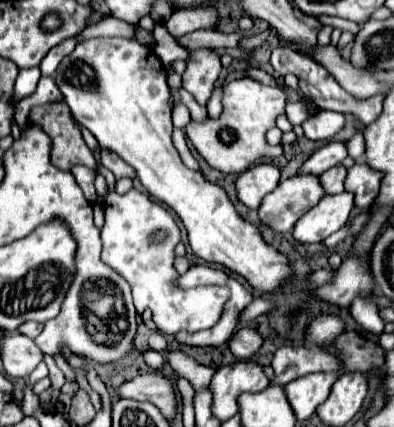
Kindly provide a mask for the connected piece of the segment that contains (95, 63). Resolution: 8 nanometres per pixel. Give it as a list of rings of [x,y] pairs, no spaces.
[[[125,38],[83,40],[77,44],[77,48],[69,56],[65,56],[61,60],[53,78],[55,78],[57,88],[63,94],[63,100],[71,108],[73,118],[97,138],[101,148],[109,148],[109,150],[117,152],[129,166],[133,166],[143,188],[153,198],[167,204],[181,218],[181,222],[187,230],[187,236],[189,236],[189,246],[199,258],[203,258],[205,262],[221,264],[221,266],[245,276],[247,282],[261,294],[275,294],[275,290],[285,280],[293,278],[287,258],[283,254],[279,254],[273,246],[269,246],[261,238],[259,230],[253,224],[245,222],[235,212],[225,190],[219,188],[217,184],[207,182],[201,172],[193,172],[181,162],[177,150],[171,144],[173,124],[171,124],[171,108],[167,106],[167,98],[169,98],[167,72],[153,50],[141,46],[135,40],[125,40]]]

